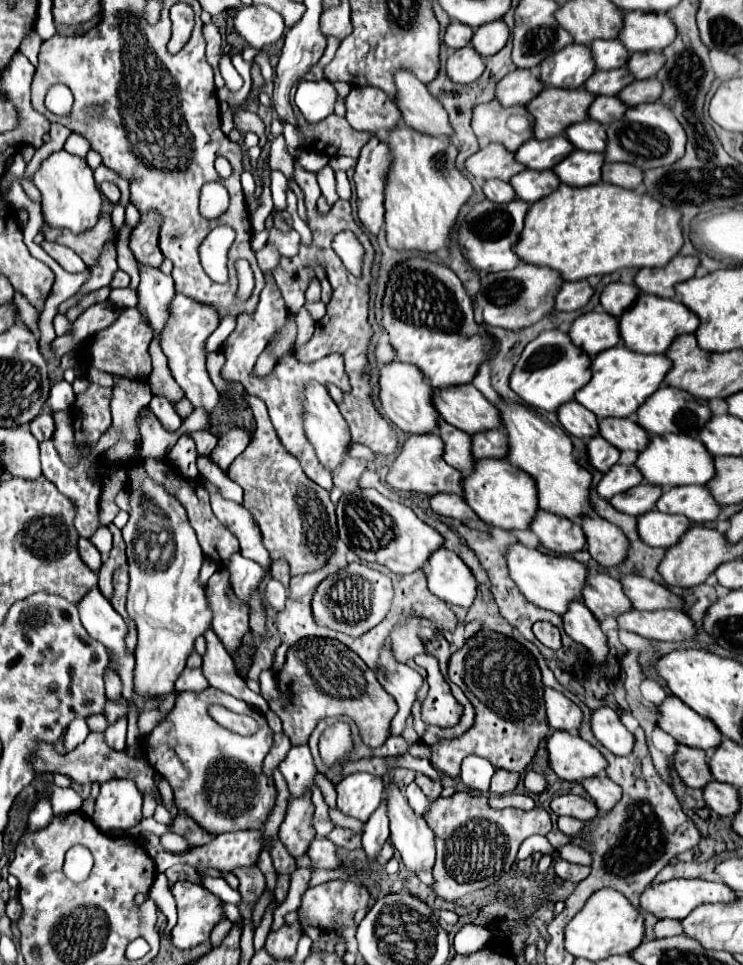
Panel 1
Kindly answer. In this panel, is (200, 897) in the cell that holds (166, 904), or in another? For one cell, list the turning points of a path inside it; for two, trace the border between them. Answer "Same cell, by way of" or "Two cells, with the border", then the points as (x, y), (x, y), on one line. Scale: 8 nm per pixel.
Two cells, with the border (170, 887), (177, 904), (178, 914), (178, 922), (173, 930), (171, 930), (170, 939)

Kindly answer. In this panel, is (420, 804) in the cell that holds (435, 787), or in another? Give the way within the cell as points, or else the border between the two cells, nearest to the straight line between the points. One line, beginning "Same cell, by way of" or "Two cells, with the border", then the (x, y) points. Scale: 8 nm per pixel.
Two cells, with the border (415, 781), (415, 784), (417, 784), (417, 786), (419, 786), (419, 788), (433, 801)

